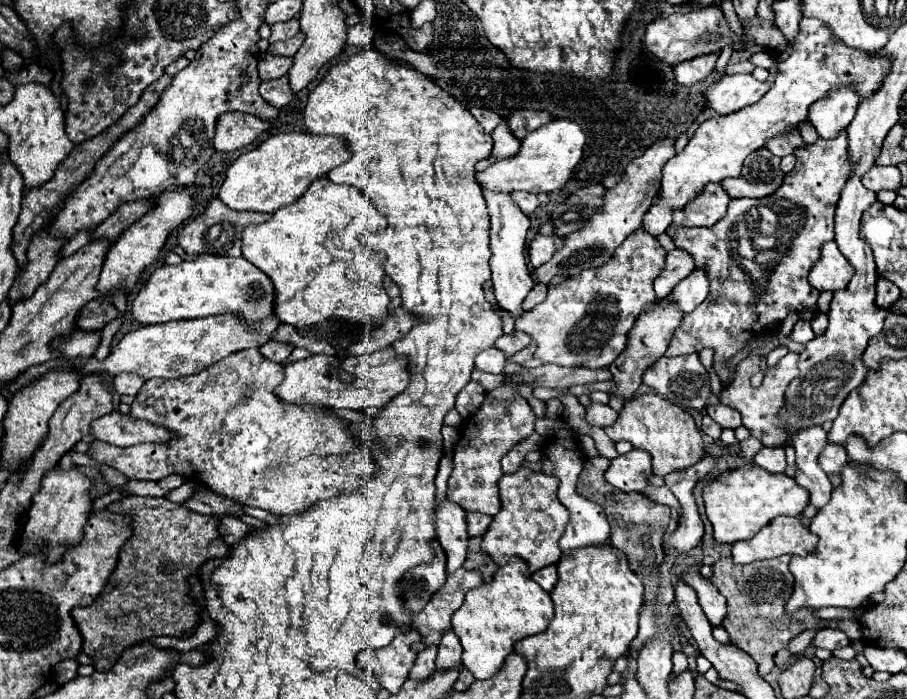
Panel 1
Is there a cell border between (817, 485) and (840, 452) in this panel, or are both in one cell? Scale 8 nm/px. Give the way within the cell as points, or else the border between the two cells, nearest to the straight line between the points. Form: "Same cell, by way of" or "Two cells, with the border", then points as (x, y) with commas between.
Two cells, with the border (827, 442), (826, 446), (824, 447), (824, 449), (822, 449), (822, 452), (820, 453), (819, 466), (828, 474)

